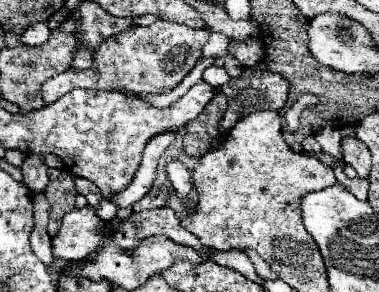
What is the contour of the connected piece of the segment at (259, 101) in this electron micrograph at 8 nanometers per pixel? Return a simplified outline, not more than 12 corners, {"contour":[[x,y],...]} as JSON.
{"contour":[[266,65],[246,67],[220,91],[228,109],[220,131],[242,117],[280,111],[288,81]]}

